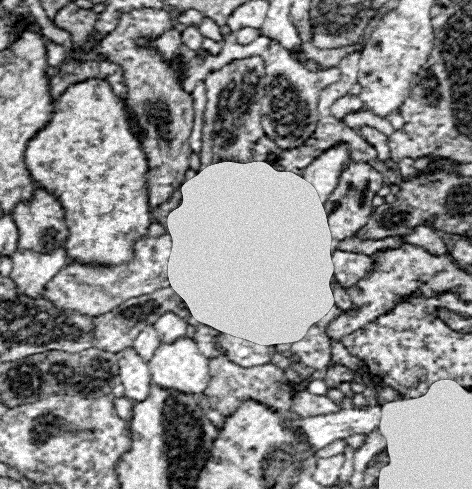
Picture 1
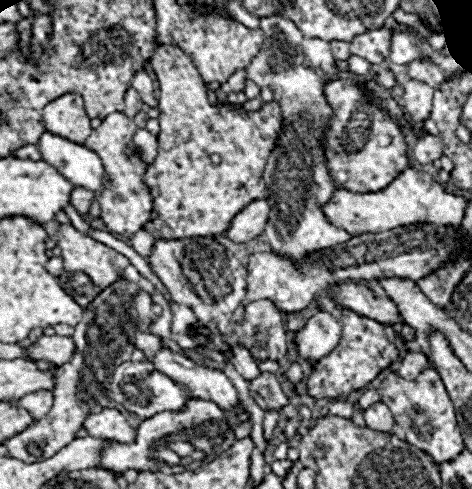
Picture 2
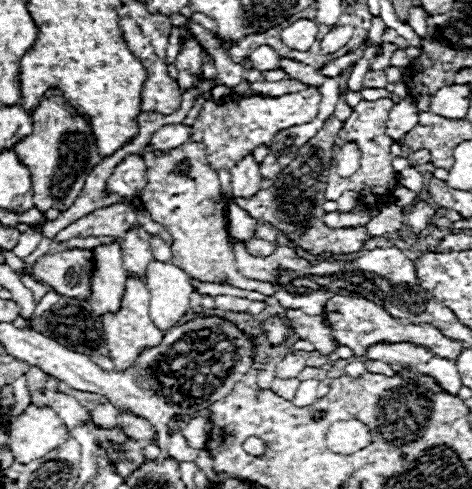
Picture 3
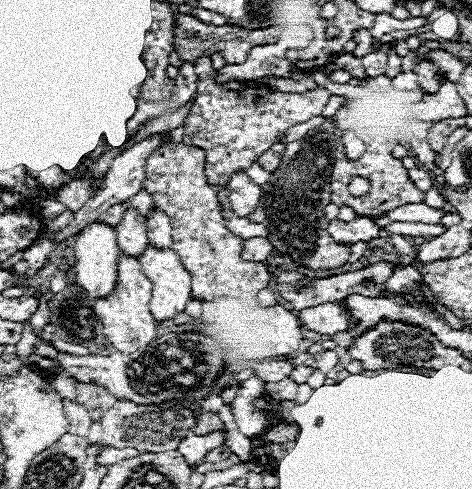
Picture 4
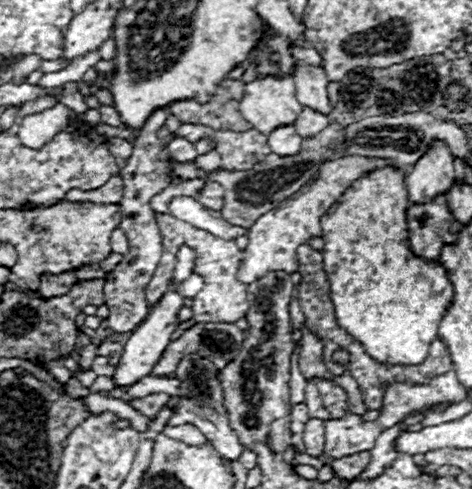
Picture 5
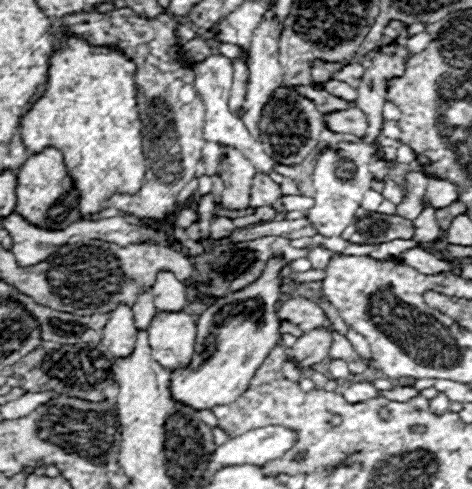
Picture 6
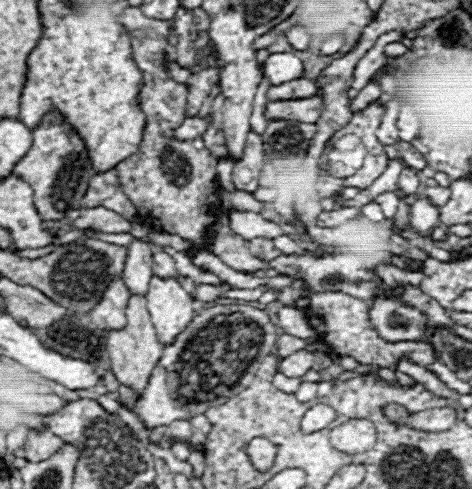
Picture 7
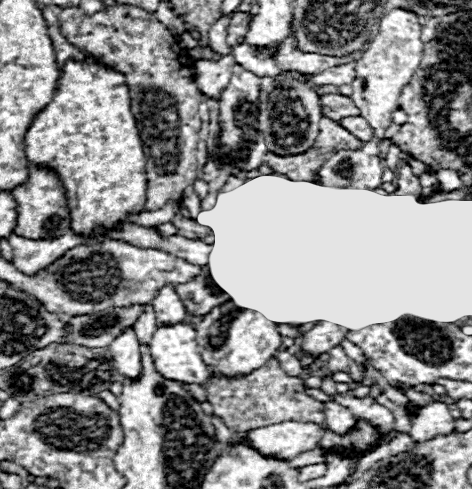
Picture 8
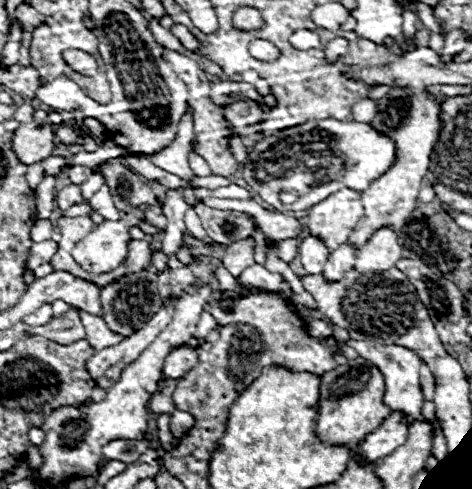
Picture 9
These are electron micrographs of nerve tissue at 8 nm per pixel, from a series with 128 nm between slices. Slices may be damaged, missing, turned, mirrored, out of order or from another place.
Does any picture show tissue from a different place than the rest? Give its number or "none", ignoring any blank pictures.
2

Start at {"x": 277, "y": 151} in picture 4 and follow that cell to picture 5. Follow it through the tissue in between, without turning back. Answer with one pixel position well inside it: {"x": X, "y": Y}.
{"x": 223, "y": 298}

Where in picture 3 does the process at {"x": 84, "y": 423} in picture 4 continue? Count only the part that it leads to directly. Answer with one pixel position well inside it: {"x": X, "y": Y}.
{"x": 72, "y": 412}

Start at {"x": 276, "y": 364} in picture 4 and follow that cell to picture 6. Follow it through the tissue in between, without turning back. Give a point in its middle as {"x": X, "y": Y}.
{"x": 312, "y": 348}

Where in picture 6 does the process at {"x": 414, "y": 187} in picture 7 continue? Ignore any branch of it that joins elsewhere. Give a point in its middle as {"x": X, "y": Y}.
{"x": 393, "y": 192}

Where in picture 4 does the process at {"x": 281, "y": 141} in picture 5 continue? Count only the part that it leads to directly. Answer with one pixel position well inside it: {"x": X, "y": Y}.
{"x": 160, "y": 231}

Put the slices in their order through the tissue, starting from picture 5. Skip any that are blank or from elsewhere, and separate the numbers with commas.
5, 1, 8, 6, 9, 7, 3, 4

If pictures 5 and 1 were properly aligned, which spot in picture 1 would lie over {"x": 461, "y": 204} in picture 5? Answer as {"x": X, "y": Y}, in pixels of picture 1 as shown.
{"x": 8, "y": 255}

